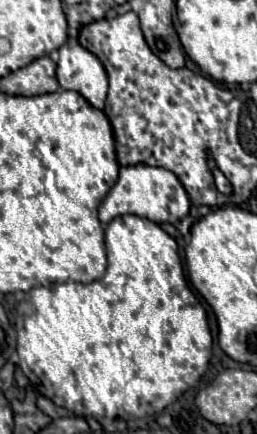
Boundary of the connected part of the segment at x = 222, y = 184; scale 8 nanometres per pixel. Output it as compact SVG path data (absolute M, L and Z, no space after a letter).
M210 160L208 162L210 164L210 168L212 168L212 172L214 172L214 180L216 180L216 188L222 192L222 194L230 194L232 192L232 186L230 186L230 182L226 180L226 176L222 176L222 172L220 170L216 170L216 166L214 166L214 162Z

